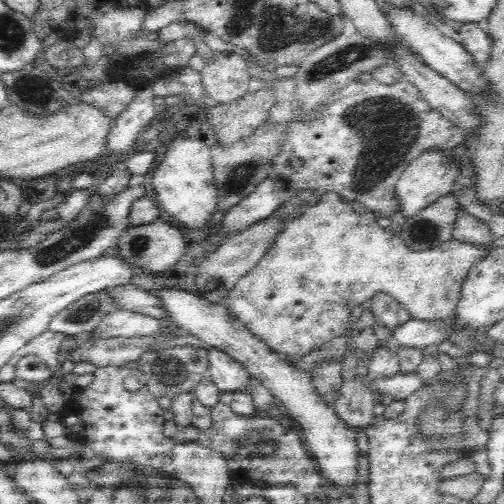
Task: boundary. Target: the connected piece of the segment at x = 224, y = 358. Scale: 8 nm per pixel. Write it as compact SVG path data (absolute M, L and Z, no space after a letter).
M209 348L206 377L220 392L248 392L249 373L222 350Z

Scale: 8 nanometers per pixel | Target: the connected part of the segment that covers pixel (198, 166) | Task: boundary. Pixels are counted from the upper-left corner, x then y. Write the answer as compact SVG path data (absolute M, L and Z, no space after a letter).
M174 138L164 152L152 174L152 186L157 205L180 224L194 228L206 228L207 220L217 211L219 192L212 168L211 147L202 138Z

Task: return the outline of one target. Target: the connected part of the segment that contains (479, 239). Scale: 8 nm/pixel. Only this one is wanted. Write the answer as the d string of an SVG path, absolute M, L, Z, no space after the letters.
M460 211L455 218L453 238L470 244L480 245L480 247L486 247L486 249L489 249L493 240L496 239L486 222L474 218L466 211Z

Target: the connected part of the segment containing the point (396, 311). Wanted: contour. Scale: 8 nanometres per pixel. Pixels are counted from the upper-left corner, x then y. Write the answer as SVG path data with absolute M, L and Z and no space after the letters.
M377 292L368 301L367 306L376 324L388 329L394 330L411 319L408 311L385 292Z

